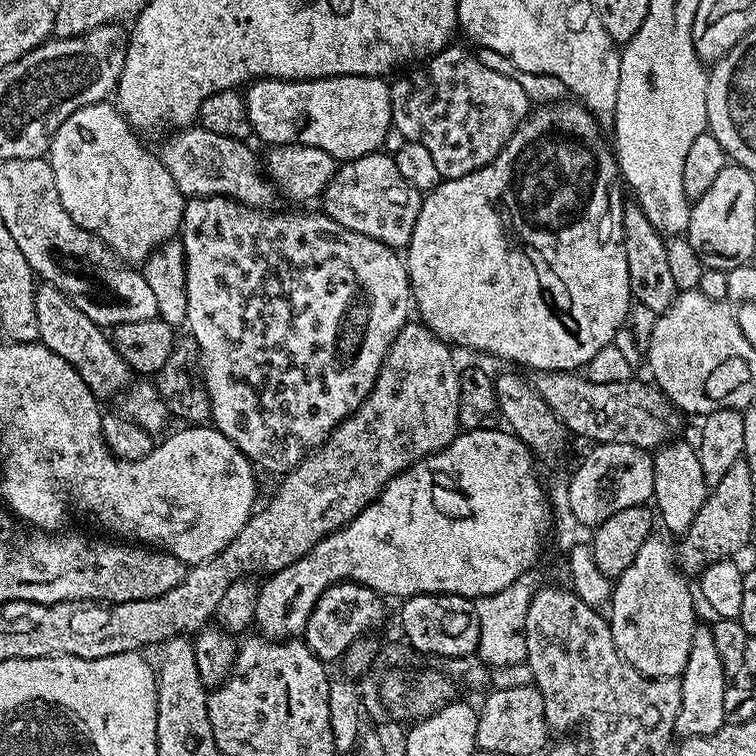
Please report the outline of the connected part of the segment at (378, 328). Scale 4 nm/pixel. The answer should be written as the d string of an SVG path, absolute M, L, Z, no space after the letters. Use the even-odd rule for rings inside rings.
M198 196L189 199L184 205L184 222L182 225L182 243L185 250L185 274L186 274L186 312L188 314L186 328L189 328L191 339L195 340L198 350L200 351L200 366L204 378L204 385L208 391L210 404L212 406L211 423L219 432L226 434L226 438L230 438L230 442L234 442L234 446L238 446L238 450L242 450L242 454L246 454L246 458L251 460L257 469L265 468L268 472L280 472L279 474L287 474L292 469L297 468L304 457L309 452L316 451L323 444L324 439L331 436L337 426L343 422L347 416L354 410L358 410L358 406L362 406L362 402L370 394L370 390L374 386L374 382L378 378L378 374L382 370L382 362L386 358L386 354L390 350L390 346L394 342L394 338L404 329L405 324L409 323L411 313L414 308L412 299L412 283L408 277L408 266L405 257L399 251L390 246L386 246L382 242L378 242L374 238L366 238L366 234L358 234L354 230L346 230L338 222L334 222L329 216L316 212L272 212L276 210L265 210L263 208L250 208L247 204L240 204L237 200L231 200L228 196Z

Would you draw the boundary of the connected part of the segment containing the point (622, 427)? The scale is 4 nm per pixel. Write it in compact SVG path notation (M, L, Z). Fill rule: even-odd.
M537 372L534 383L538 394L546 398L550 410L554 410L572 436L585 435L596 444L637 444L649 450L660 448L669 439L674 408L655 383L643 384L639 378L633 378L599 384L576 372Z

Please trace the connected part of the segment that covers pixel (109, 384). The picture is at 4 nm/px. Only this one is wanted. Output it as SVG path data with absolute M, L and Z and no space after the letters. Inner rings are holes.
M44 282L36 289L36 309L38 310L39 343L44 344L58 358L62 358L79 374L82 382L86 382L96 399L107 402L108 399L119 397L124 389L133 383L132 367L118 354L112 345L111 335L99 324L94 323L68 295L50 283Z

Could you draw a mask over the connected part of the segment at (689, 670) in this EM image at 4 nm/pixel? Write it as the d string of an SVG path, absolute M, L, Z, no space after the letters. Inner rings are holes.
M698 626L694 630L690 658L686 670L679 676L682 702L676 719L675 735L709 736L725 725L722 714L722 694L726 687L726 677L722 670L722 658L718 658L718 649L714 646L714 634L711 627Z

